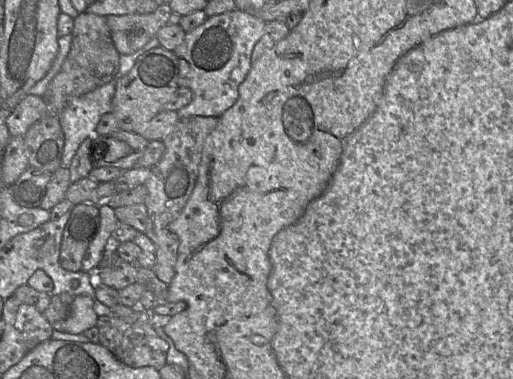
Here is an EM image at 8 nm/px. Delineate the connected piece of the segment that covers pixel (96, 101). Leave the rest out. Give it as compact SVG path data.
M154 37L147 44L145 44L141 49L135 51L134 53L128 54L128 55L120 55L119 69L115 77L110 82L104 85L101 85L98 88L86 94L74 97L68 101L60 116L60 122L65 136L65 145L64 145L64 152L63 152L61 167L70 166L81 143L86 138L92 137L95 135L96 127L101 117L105 113L111 112L113 110L112 100L114 97L117 80L123 77L133 67L135 61L140 55L158 46L160 46L160 43L158 39Z

